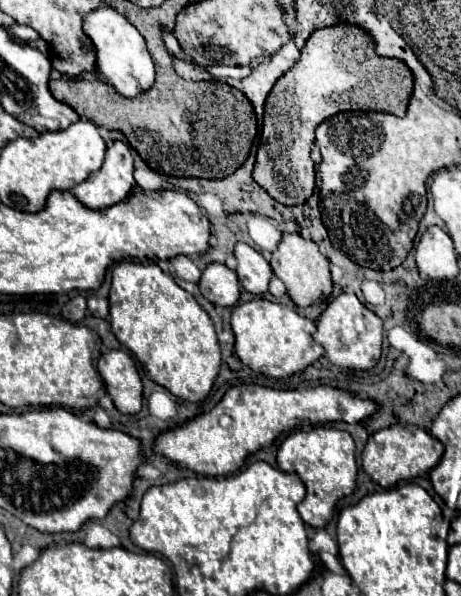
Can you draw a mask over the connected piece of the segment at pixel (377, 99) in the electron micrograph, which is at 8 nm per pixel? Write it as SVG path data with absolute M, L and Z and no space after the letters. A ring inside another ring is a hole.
M330 26L324 30L316 30L306 46L300 52L296 64L278 78L274 88L270 90L264 104L264 126L262 126L262 142L258 146L258 156L254 164L254 180L280 204L298 206L304 204L314 192L314 162L310 160L310 150L314 144L314 132L318 124L338 112L348 110L374 110L388 112L394 116L404 116L408 102L412 96L412 72L406 64L390 58L380 58L374 52L372 38L360 30L358 26Z

